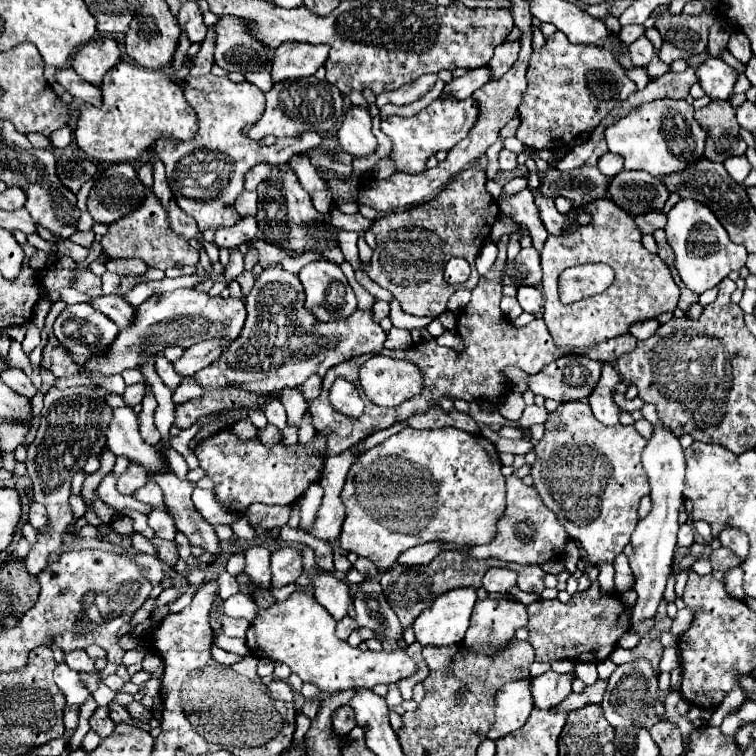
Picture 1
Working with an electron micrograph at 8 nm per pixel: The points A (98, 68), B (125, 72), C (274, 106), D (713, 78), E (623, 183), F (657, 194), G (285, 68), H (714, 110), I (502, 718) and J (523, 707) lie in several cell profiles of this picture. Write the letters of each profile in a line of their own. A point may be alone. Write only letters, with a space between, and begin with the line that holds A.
A
B
C
D
E F
G
H
I J

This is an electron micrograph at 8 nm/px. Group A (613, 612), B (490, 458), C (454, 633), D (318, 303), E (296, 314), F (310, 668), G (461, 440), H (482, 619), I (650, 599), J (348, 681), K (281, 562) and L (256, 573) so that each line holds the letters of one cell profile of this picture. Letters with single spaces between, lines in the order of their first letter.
A
B G
C
D
E
F J
H
I
K
L

